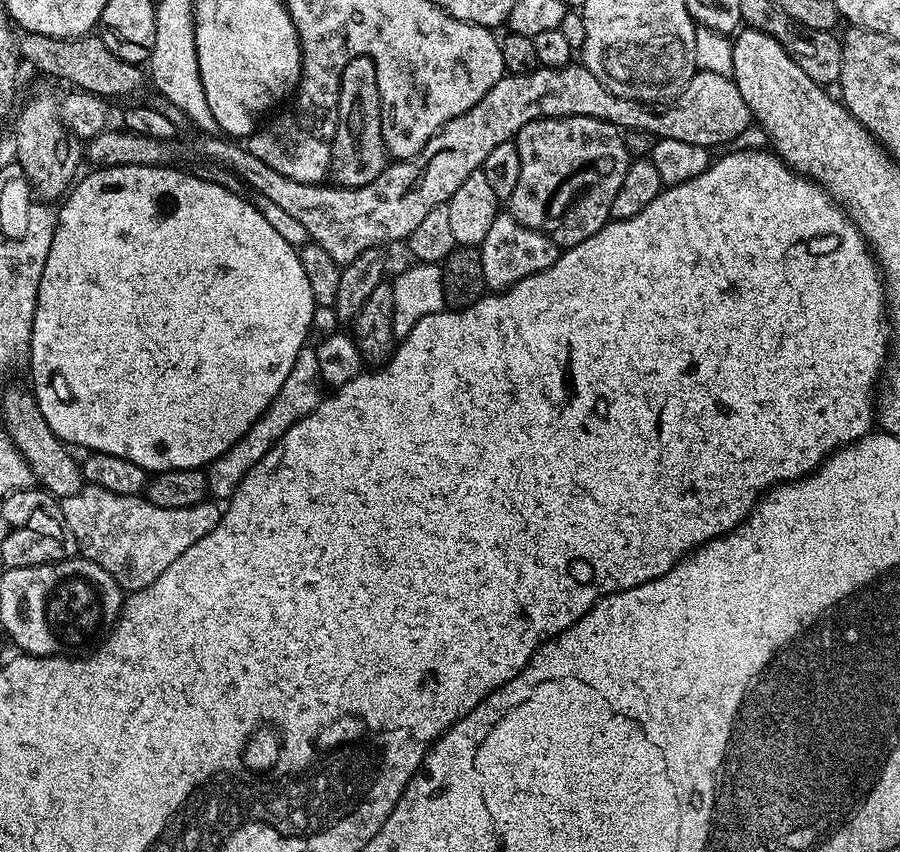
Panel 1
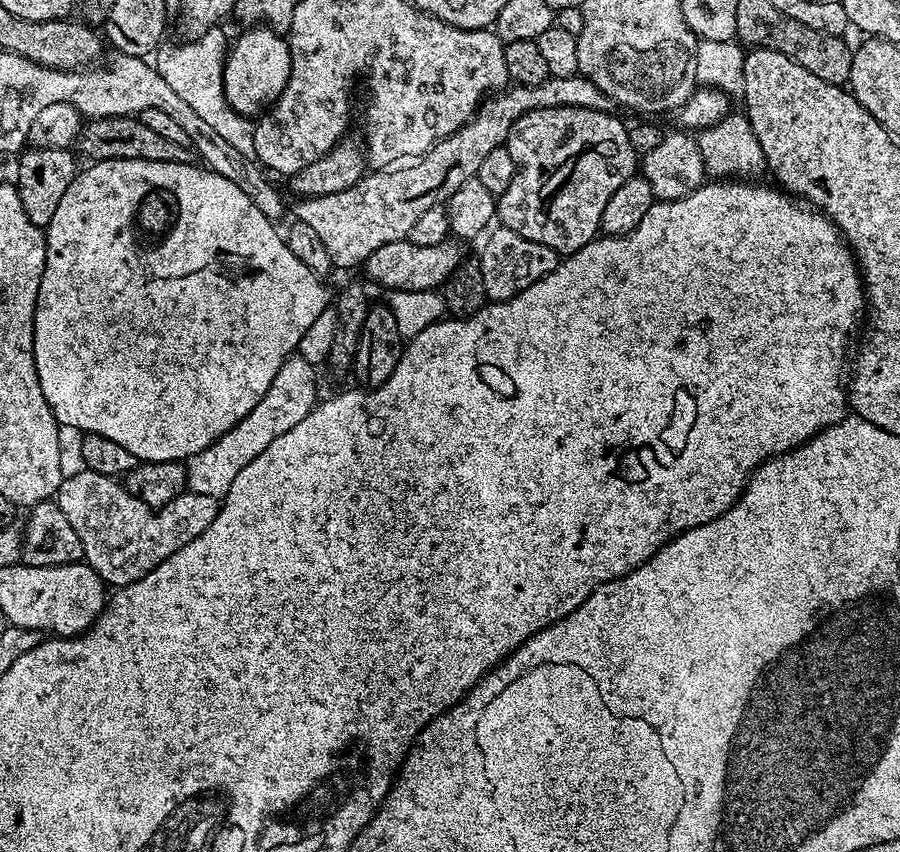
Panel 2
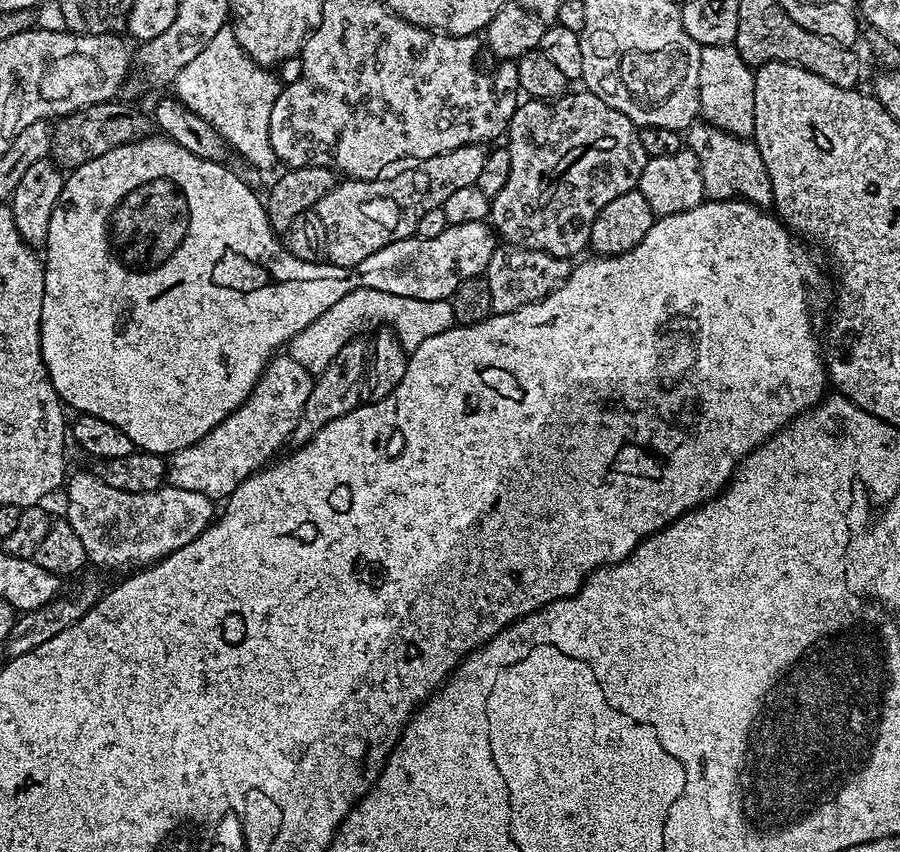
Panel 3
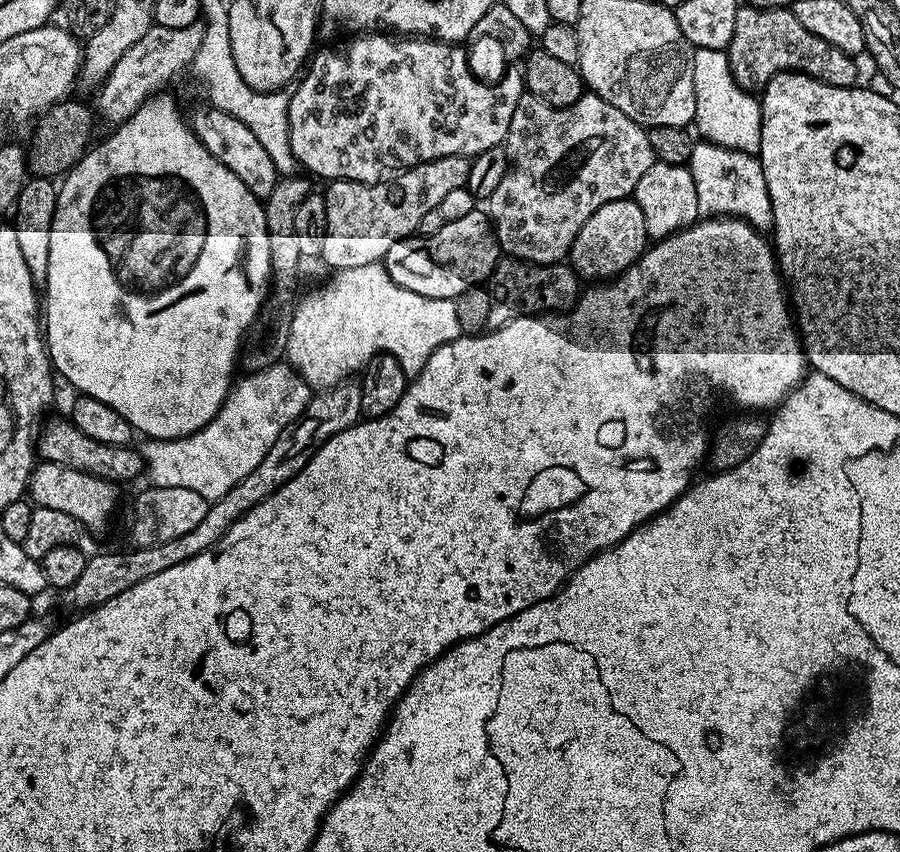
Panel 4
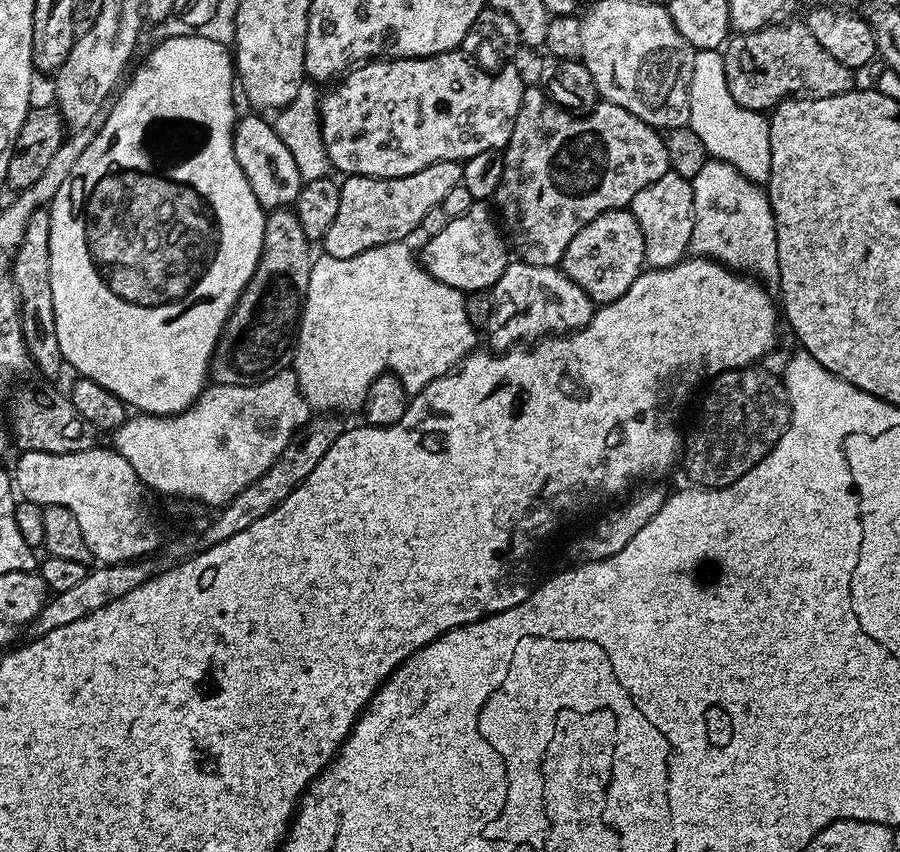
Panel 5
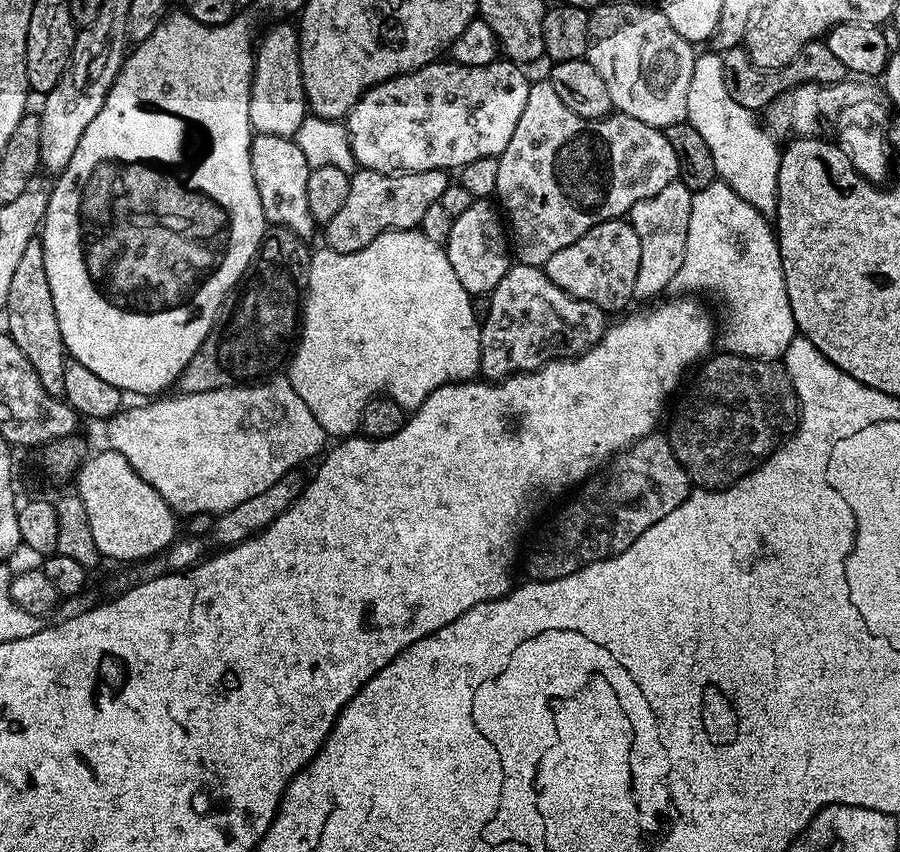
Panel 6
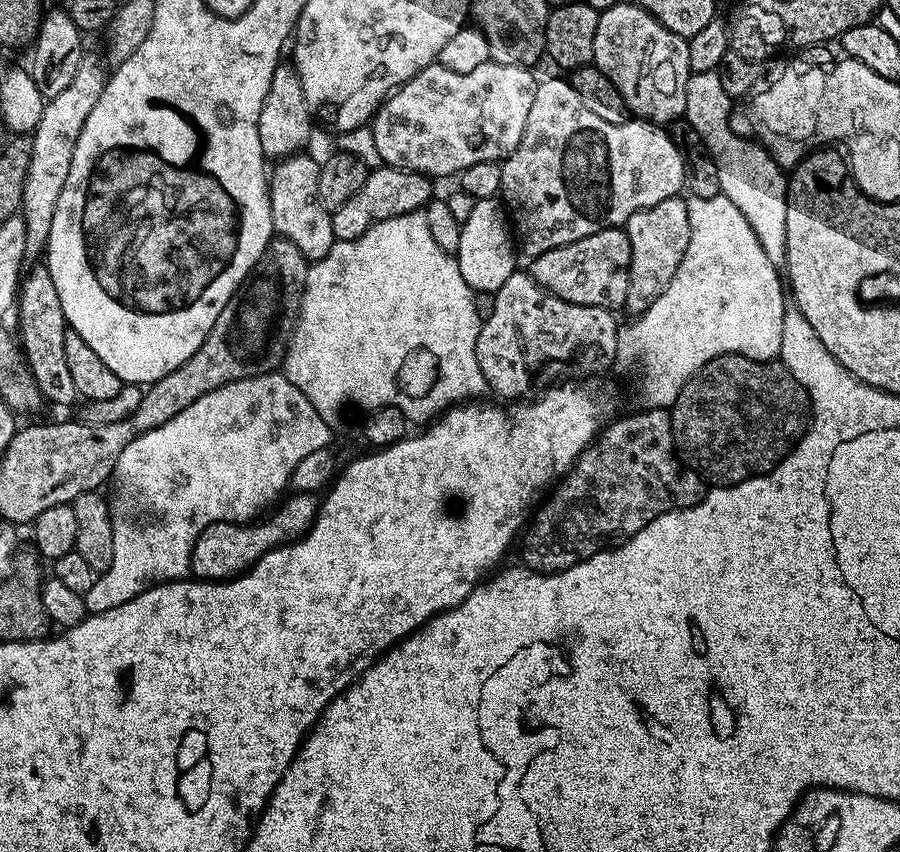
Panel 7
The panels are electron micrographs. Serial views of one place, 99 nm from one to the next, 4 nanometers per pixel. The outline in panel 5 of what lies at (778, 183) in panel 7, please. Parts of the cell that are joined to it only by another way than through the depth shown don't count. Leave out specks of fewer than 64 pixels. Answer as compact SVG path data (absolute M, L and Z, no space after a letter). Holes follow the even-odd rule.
M701 48L694 58L694 78L690 82L690 118L687 127L702 138L709 157L721 160L738 170L755 184L767 185L770 174L770 130L768 120L754 110L746 110L730 98L726 86L723 51Z

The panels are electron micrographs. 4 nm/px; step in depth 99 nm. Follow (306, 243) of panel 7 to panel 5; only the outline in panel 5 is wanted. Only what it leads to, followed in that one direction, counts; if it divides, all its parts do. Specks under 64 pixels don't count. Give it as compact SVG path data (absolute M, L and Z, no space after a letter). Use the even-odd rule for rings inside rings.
M252 114L256 116L244 116L241 115L239 119L237 119L236 127L232 133L232 145L234 146L234 158L238 158L238 166L242 166L242 174L246 174L246 182L250 182L250 190L254 190L254 198L258 198L258 202L265 208L266 210L271 210L274 208L287 208L289 206L295 205L296 199L298 198L298 194L300 193L300 189L302 187L302 181L300 178L298 165L294 160L294 155L290 152L288 146L286 146L285 142L282 142L282 138L278 136L273 125L269 123L267 120L264 121L260 114Z

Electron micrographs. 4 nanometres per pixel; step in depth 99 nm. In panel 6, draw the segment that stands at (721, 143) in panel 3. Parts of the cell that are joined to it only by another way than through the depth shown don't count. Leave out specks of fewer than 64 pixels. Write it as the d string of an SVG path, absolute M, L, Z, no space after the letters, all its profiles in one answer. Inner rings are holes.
M717 179L706 190L692 194L690 206L690 230L686 234L686 258L672 279L671 291L676 294L700 294L713 292L724 296L724 312L728 317L722 324L723 347L737 356L754 356L757 360L779 361L792 339L798 335L794 322L794 310L790 310L790 298L786 294L786 278L782 270L780 241L777 240L769 217L763 216L746 198L738 198L734 190L723 180Z

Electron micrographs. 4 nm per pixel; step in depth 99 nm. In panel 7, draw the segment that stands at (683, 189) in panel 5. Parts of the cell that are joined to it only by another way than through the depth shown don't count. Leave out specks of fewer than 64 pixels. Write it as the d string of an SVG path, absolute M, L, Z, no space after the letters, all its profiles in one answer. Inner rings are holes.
M683 195L666 198L666 202L658 202L658 206L650 206L646 210L638 210L628 220L626 231L630 238L630 290L626 290L624 308L632 314L645 312L658 299L658 294L670 286L670 278L678 271L678 262L686 254L686 246L690 246L690 214L688 202Z

